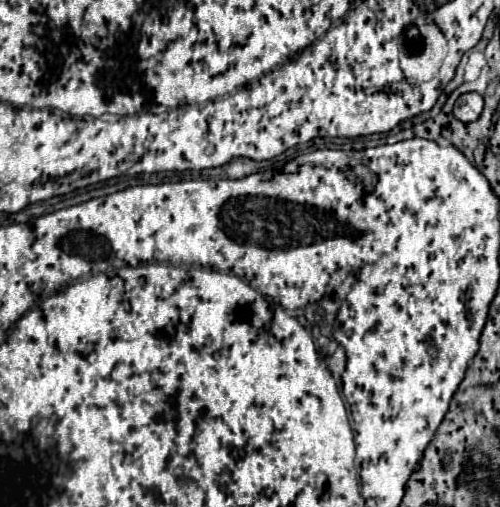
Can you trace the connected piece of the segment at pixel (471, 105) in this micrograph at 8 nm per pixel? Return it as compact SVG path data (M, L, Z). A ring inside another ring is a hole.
M463 93L453 107L453 115L463 123L475 121L481 115L481 111L483 111L483 97L479 93Z

